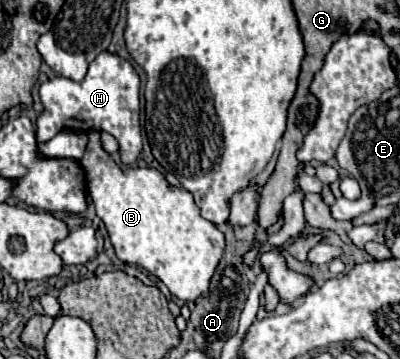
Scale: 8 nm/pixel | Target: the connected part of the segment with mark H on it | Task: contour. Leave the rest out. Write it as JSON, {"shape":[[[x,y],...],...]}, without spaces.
{"shape":[[[102,52],[90,64],[88,74],[82,82],[74,82],[64,76],[56,76],[52,80],[42,82],[40,86],[40,100],[42,100],[42,114],[36,120],[36,138],[38,142],[48,142],[60,130],[104,130],[110,132],[120,144],[120,160],[122,164],[134,164],[142,152],[142,138],[140,138],[140,78],[134,72],[132,64],[118,54]]]}

